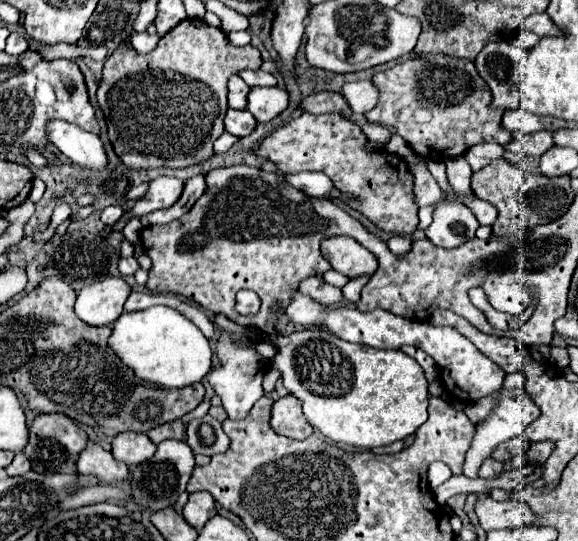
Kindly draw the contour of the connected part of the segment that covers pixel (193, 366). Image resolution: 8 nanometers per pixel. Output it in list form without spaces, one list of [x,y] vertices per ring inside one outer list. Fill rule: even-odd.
[[[151,306],[139,312],[123,312],[115,320],[109,344],[121,362],[135,370],[137,378],[165,388],[185,388],[201,382],[213,368],[209,340],[189,318],[169,306]]]

